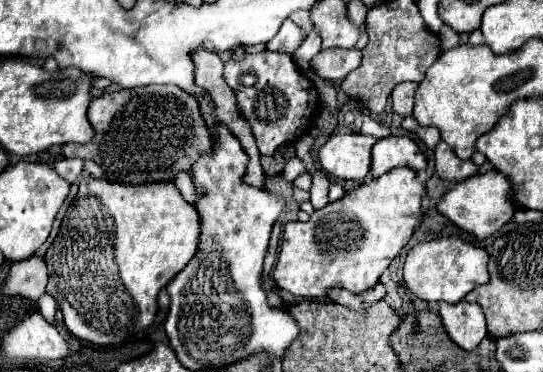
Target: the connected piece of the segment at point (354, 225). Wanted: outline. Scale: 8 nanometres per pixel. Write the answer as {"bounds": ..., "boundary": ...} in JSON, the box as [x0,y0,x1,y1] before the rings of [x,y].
{"bounds":[274,168,424,298],"boundary":[[[394,168],[386,174],[382,174],[380,178],[374,178],[370,182],[364,182],[360,184],[356,190],[350,190],[346,192],[340,200],[336,202],[330,202],[326,204],[322,210],[316,210],[308,222],[288,222],[284,228],[286,232],[282,232],[282,246],[280,246],[280,254],[278,254],[278,260],[276,260],[276,268],[274,268],[274,280],[278,284],[278,288],[294,294],[294,296],[300,296],[300,298],[324,298],[326,296],[326,290],[332,288],[332,286],[338,286],[338,288],[346,288],[348,292],[352,294],[360,294],[368,288],[372,288],[374,284],[378,284],[378,278],[380,274],[390,266],[390,262],[394,260],[394,256],[406,246],[406,242],[410,240],[414,228],[420,224],[420,218],[422,218],[422,206],[420,206],[420,198],[424,194],[424,186],[416,180],[416,172],[410,170],[410,168]]]}

